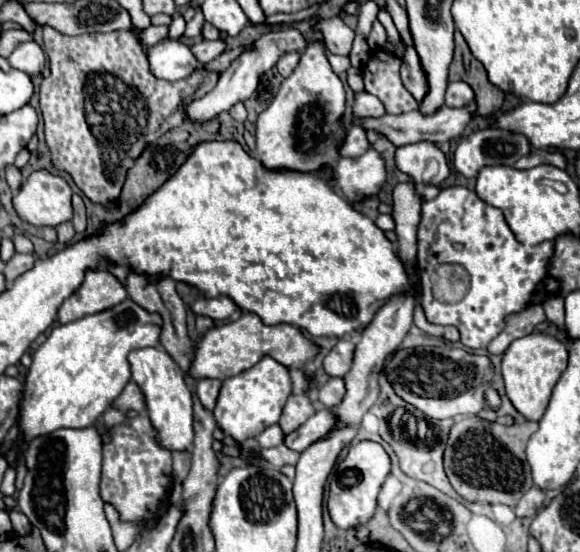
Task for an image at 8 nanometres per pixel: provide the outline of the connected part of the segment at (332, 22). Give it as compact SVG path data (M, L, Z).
M336 16L336 18L320 21L314 26L314 30L324 34L324 44L330 54L340 54L340 56L350 54L356 34L342 22L342 18Z

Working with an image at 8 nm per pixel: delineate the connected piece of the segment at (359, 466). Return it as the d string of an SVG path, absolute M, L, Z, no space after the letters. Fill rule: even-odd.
M358 442L350 446L346 458L338 464L336 474L330 480L330 496L328 496L330 518L340 530L364 526L372 518L376 510L376 496L388 472L390 472L390 458L378 442Z

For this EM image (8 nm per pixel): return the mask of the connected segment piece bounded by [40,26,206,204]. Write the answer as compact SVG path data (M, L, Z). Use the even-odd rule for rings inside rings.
M44 26L42 30L44 50L50 64L50 76L44 78L40 86L40 110L44 116L46 144L52 152L52 162L56 168L66 170L72 176L74 184L92 202L106 204L108 200L116 200L120 196L126 170L132 168L136 158L142 154L144 146L184 122L184 106L194 100L194 94L200 90L206 74L198 70L190 78L178 82L156 78L148 70L148 58L144 58L142 46L130 30L108 34L94 32L80 36L60 34L50 26Z

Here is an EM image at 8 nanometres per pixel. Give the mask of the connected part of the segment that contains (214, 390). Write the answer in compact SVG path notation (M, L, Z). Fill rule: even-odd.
M202 378L198 380L196 384L196 392L198 392L198 398L202 402L202 406L206 410L212 410L214 404L216 404L216 396L220 392L220 380L212 380L212 378Z

